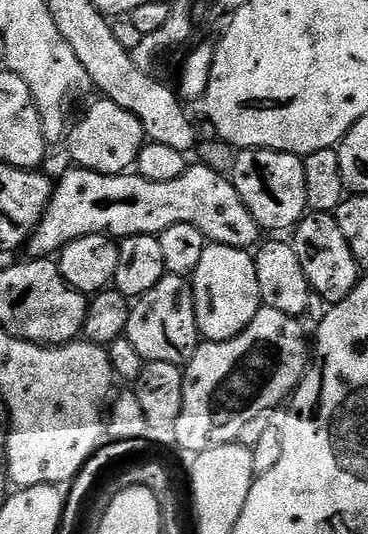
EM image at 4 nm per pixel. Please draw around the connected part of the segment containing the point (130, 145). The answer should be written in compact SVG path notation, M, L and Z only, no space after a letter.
M99 98L87 108L87 113L76 124L70 125L65 136L65 149L71 155L70 163L91 172L106 176L121 176L130 173L135 166L145 143L141 122L129 110L117 106L117 102Z

